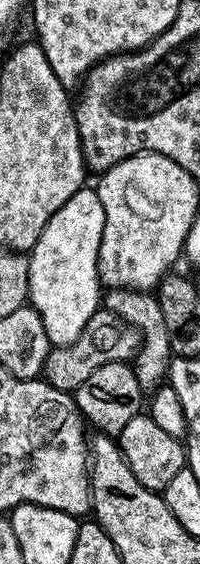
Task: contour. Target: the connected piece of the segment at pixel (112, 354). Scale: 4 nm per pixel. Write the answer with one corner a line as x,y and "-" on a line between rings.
99,308
88,320
84,332
72,340
72,344
67,346
56,346
51,349
46,357
46,369
44,371
45,381
58,390
73,392
96,372
103,364
109,362
130,362
138,355
138,350
142,346
142,334
136,327
129,326
120,316
116,316
111,310

